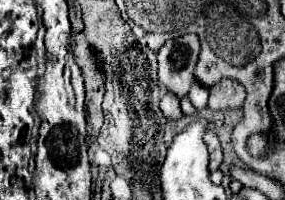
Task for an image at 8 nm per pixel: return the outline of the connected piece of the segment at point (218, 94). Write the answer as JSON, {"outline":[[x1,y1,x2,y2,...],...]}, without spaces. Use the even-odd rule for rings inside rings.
{"outline":[[221,80,211,88,209,108,211,110,241,110,245,100,245,90,235,80]]}

